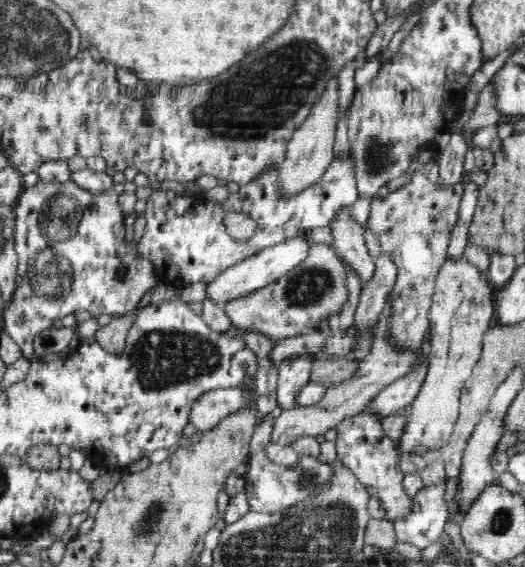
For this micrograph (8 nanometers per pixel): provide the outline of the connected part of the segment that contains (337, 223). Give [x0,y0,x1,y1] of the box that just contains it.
[330,209,376,288]

